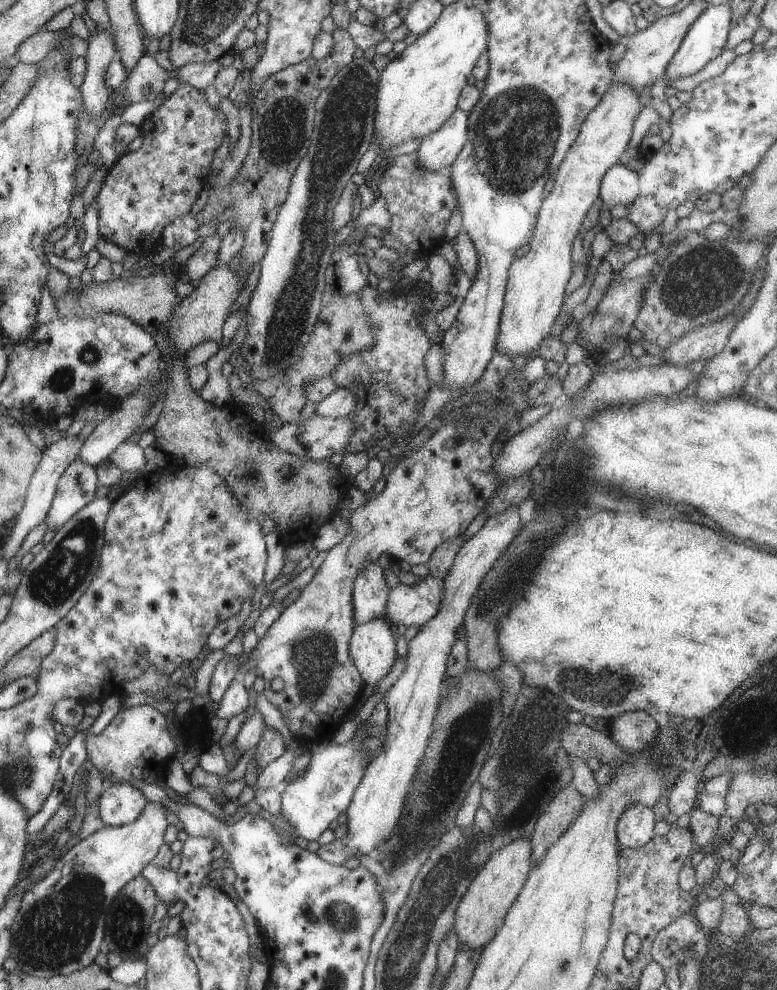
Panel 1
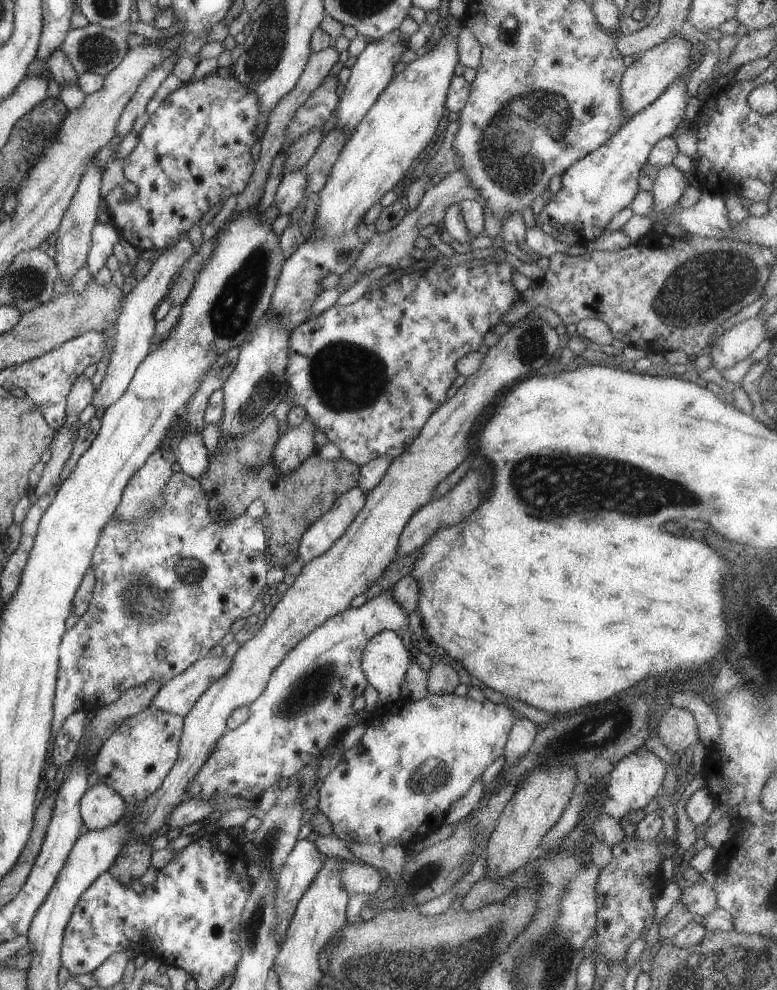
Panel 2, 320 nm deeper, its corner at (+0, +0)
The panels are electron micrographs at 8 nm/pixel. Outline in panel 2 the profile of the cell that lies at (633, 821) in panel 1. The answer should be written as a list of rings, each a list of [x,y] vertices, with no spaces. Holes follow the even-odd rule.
[[[646,749],[626,754],[608,772],[609,782],[603,790],[602,812],[607,813],[607,816],[620,820],[627,813],[641,809],[655,794],[661,792],[661,781],[663,780],[666,766],[667,764],[663,760]]]

